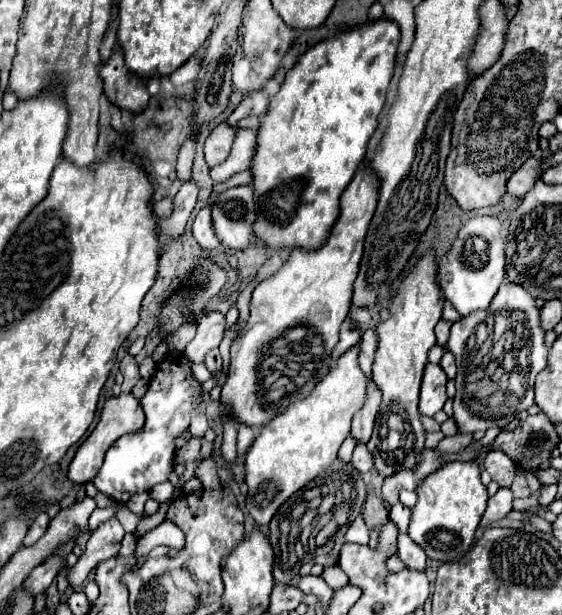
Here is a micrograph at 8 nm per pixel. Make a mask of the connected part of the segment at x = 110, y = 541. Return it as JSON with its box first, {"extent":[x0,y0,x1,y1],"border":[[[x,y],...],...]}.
{"extent":[68,517,124,585],"border":[[[116,517],[100,523],[98,529],[92,531],[86,543],[86,551],[80,555],[78,563],[72,567],[68,575],[70,585],[80,585],[98,563],[116,557],[120,551],[122,539],[124,539],[124,529]]]}

